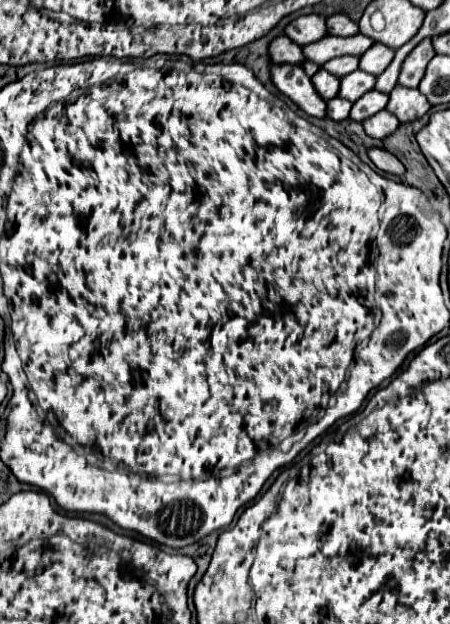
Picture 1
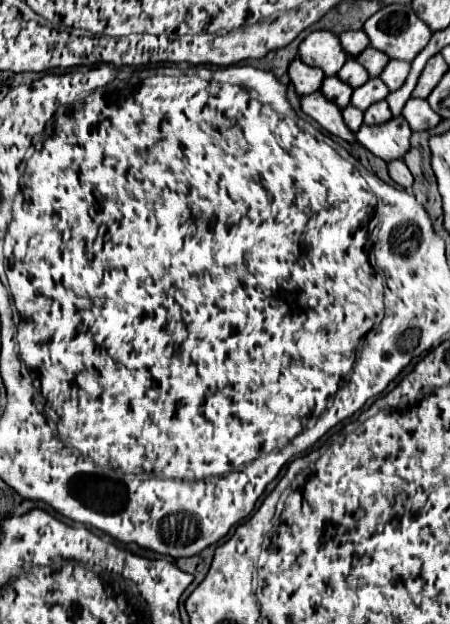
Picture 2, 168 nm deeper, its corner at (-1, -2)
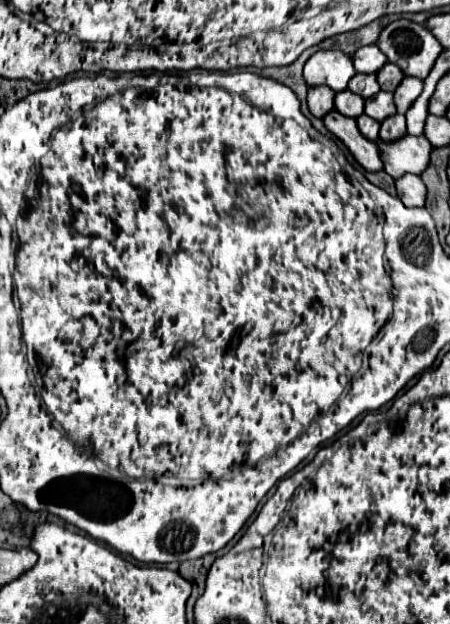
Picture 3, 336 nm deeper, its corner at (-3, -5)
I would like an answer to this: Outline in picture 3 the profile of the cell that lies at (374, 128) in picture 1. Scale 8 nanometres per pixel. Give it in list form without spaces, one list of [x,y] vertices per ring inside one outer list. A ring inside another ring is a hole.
[[[403,136],[397,142],[377,142],[381,148],[385,172],[395,180],[403,174],[423,174],[429,166],[429,154],[433,150],[425,136]]]

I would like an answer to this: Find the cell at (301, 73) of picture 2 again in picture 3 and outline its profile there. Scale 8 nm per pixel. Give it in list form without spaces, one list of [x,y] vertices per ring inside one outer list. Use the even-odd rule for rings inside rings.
[[[317,86],[309,88],[309,110],[315,118],[325,118],[331,110],[335,110],[335,92],[327,86]]]

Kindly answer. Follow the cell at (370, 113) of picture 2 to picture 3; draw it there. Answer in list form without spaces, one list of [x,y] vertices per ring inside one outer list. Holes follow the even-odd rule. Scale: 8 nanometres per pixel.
[[[395,114],[391,118],[387,118],[383,124],[381,124],[381,132],[379,132],[379,138],[383,142],[395,142],[399,138],[407,136],[407,126],[405,126],[405,116],[401,114]]]

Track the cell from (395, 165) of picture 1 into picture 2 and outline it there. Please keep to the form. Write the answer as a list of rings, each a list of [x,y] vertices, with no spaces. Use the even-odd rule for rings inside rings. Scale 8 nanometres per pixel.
[[[395,159],[393,163],[387,163],[387,169],[389,169],[389,175],[391,175],[391,179],[397,183],[397,185],[401,185],[401,187],[411,187],[411,183],[413,183],[413,175],[411,175],[411,171],[407,169],[407,165],[401,161],[401,159]]]

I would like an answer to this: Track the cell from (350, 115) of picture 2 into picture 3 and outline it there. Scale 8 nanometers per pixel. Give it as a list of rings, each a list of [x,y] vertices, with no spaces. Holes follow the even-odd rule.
[[[363,114],[363,116],[359,116],[357,118],[357,124],[359,124],[359,130],[361,130],[361,134],[365,136],[365,138],[369,138],[369,140],[379,140],[379,122],[375,122],[373,118],[369,118],[367,114]]]

